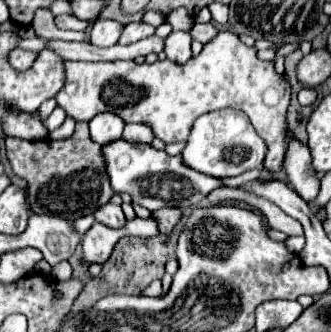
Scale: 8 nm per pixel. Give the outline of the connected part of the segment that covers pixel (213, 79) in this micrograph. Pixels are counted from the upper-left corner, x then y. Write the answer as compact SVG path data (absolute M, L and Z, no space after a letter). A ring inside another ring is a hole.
M220 30L198 56L186 64L156 60L154 64L136 62L64 62L66 84L58 92L56 102L74 120L90 122L98 112L116 112L124 122L150 124L156 138L166 144L186 142L194 120L210 110L236 108L242 110L260 138L268 144L264 168L268 172L282 170L286 152L286 108L290 102L290 86L278 76L272 62L256 58L256 48L238 40L230 30ZM78 66L78 74L74 68Z

